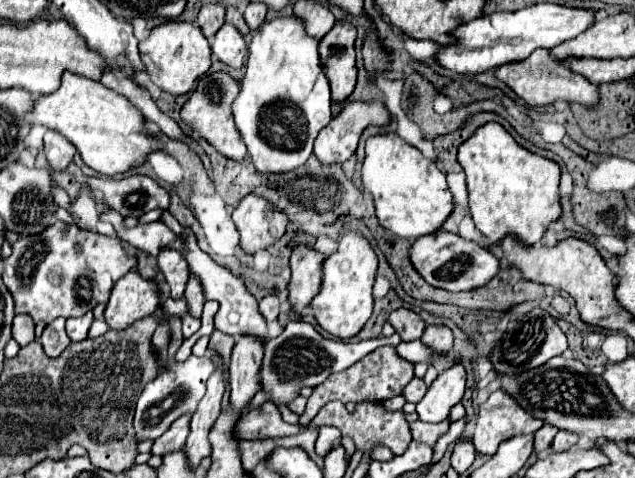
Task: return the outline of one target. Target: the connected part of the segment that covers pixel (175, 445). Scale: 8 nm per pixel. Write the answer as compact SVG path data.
M189 414L177 418L177 420L169 426L169 430L155 440L155 444L153 444L153 448L151 448L151 454L165 456L165 454L169 454L169 452L183 450L185 440L187 440L187 434L189 434L189 422L191 422L191 416L189 416Z

